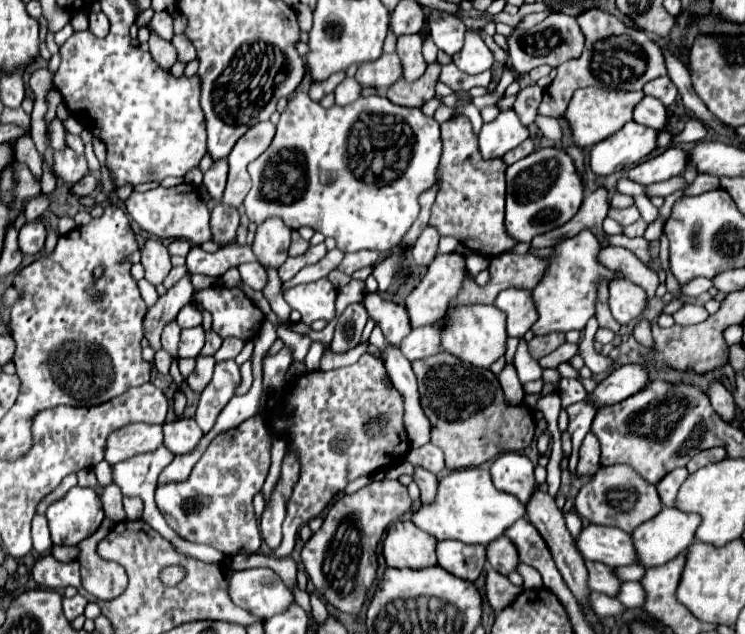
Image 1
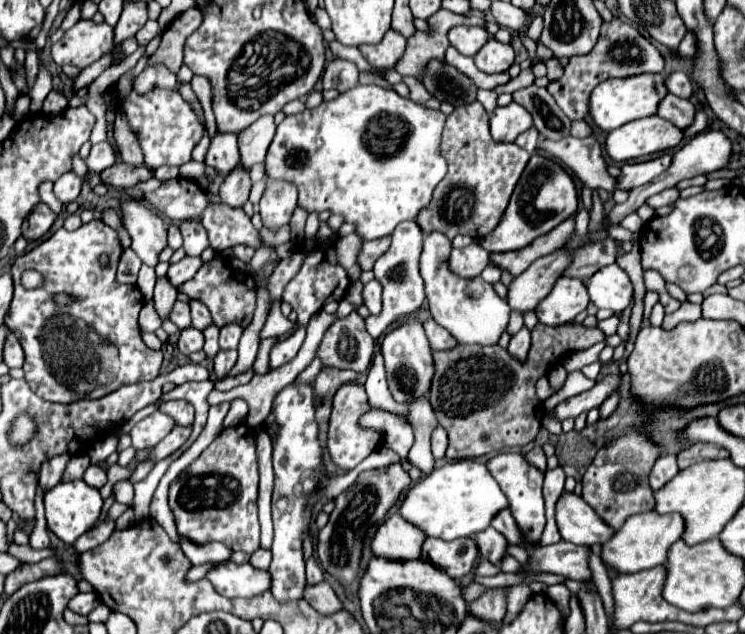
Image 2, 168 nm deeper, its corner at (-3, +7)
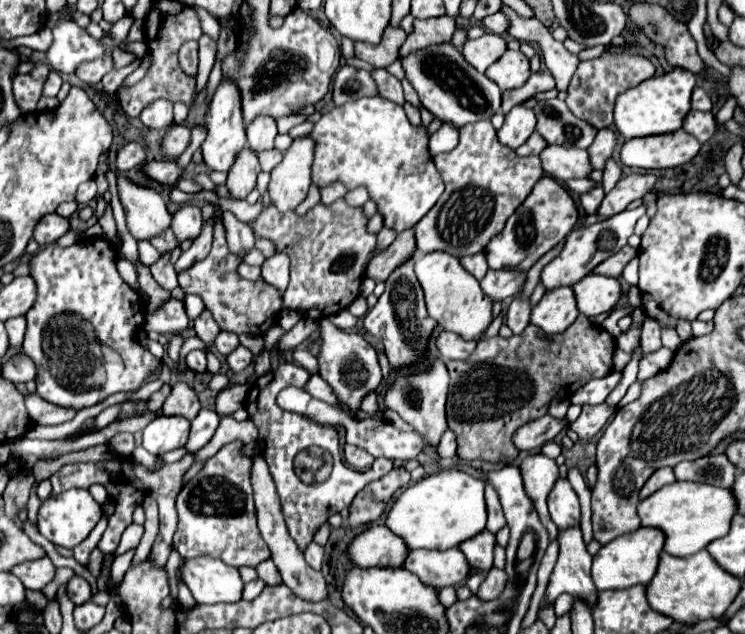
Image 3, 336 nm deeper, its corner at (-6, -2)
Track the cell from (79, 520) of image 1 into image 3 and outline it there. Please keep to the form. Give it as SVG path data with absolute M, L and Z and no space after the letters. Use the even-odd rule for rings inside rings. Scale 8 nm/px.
M68 489L62 495L42 501L36 517L36 525L38 525L38 531L54 545L74 549L80 541L86 539L86 535L94 529L100 517L102 517L102 507L92 499L92 495L86 489Z

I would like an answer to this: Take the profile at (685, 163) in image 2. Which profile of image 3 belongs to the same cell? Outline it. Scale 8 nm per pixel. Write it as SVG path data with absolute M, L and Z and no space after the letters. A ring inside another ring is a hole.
M640 205L638 209L626 209L610 219L596 221L594 225L586 225L582 229L574 229L566 237L566 245L564 245L562 253L544 267L540 281L546 285L546 289L574 285L576 281L580 281L582 277L592 273L594 267L598 267L604 259L612 257L616 251L620 251L628 243L628 237L634 233L634 225L636 225L638 217L642 217L644 213L646 213L646 209L644 209L644 205Z

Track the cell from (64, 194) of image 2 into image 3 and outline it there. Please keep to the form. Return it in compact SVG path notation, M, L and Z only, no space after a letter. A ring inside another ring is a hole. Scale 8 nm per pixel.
M90 179L78 187L78 193L76 193L78 203L88 203L94 197L96 197L96 179Z

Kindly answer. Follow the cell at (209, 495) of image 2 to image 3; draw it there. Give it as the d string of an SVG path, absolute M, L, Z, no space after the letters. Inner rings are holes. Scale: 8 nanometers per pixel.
M242 441L224 445L202 471L182 487L176 499L178 529L174 533L174 547L184 559L192 555L218 555L226 565L232 567L256 567L270 559L270 549L264 543L258 525L256 509L252 501L250 485L250 459L240 453Z

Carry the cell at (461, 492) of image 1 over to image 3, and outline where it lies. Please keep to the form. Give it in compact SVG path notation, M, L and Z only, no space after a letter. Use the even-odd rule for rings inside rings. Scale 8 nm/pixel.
M438 471L404 489L386 515L386 527L400 535L408 549L450 549L486 527L484 483L464 471Z

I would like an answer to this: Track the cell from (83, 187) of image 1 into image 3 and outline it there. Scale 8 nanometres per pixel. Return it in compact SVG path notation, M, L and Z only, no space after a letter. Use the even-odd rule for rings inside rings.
M172 159L172 161L150 161L150 163L146 163L142 169L144 169L144 173L146 173L150 179L154 179L154 181L158 181L158 183L168 183L168 185L176 183L176 181L186 173L186 171L178 165L176 159Z

